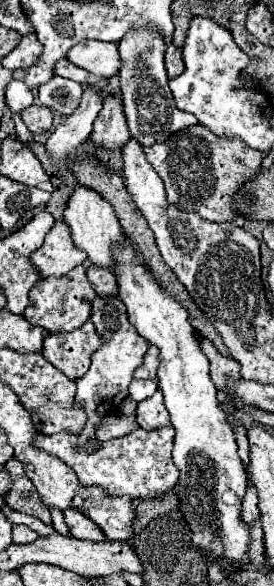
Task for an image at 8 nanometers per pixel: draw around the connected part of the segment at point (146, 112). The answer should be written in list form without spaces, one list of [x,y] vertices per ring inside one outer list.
[[[134,30],[134,34],[122,38],[118,48],[124,62],[120,70],[124,116],[130,134],[138,142],[142,142],[142,146],[154,146],[158,142],[164,142],[174,132],[198,124],[198,120],[192,114],[180,110],[172,98],[172,92],[168,88],[168,74],[164,66],[166,44],[160,38],[160,34],[138,34],[138,30]]]

